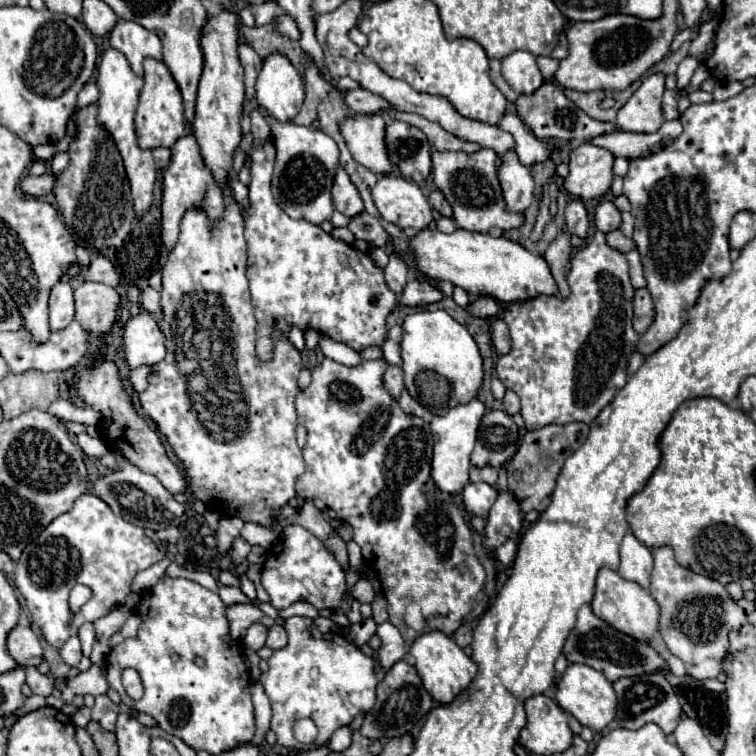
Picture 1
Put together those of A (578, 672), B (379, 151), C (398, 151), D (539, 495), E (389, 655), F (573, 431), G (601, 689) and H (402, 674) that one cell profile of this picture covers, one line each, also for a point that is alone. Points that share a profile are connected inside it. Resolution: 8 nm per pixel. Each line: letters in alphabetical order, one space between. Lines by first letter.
A G
B
C
D F
E
H

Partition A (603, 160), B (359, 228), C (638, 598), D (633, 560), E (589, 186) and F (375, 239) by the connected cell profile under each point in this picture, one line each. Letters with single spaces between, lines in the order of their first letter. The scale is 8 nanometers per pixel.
A E
B F
C
D

